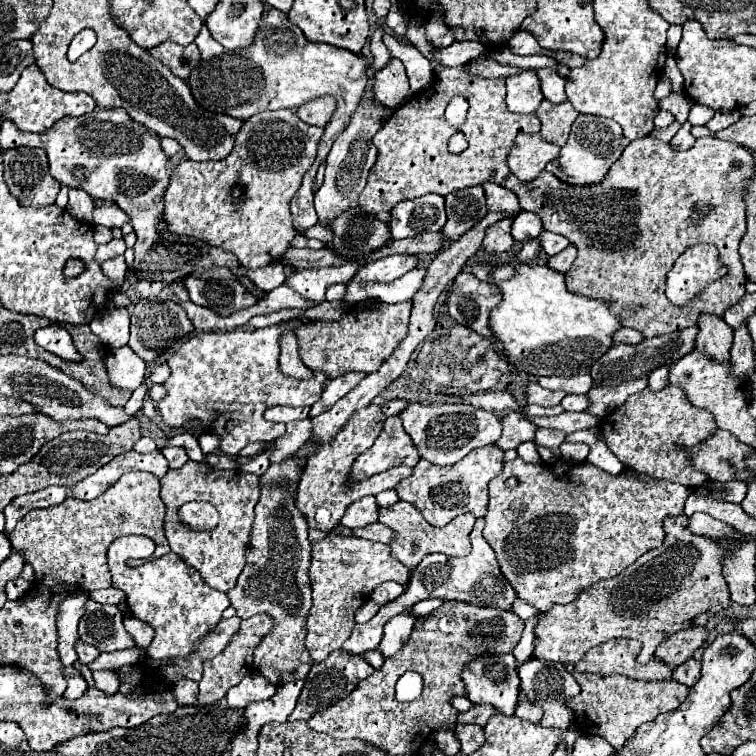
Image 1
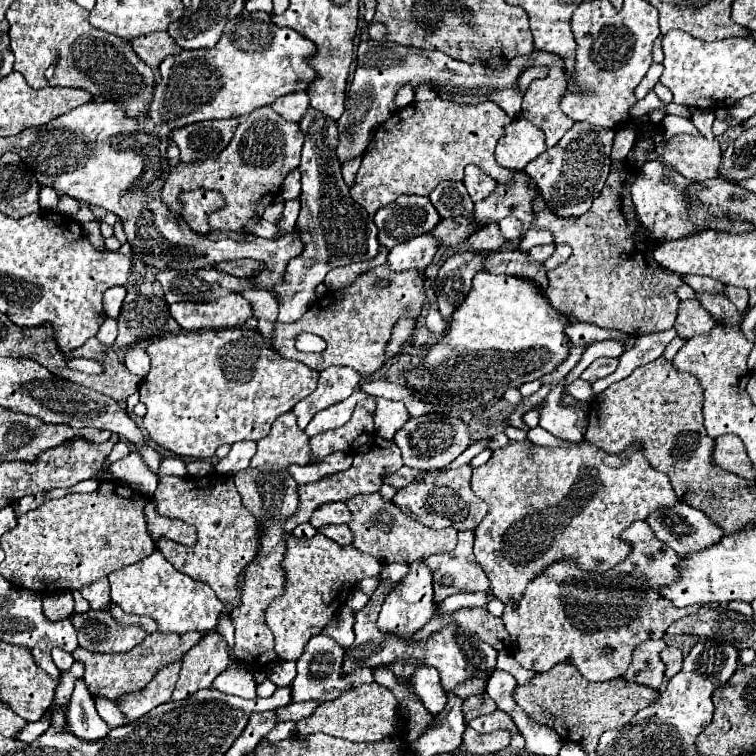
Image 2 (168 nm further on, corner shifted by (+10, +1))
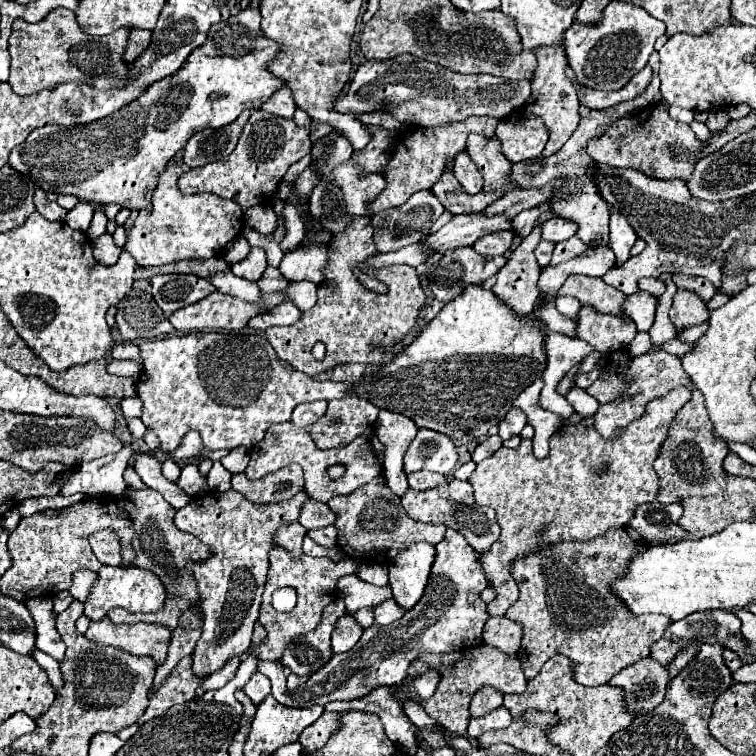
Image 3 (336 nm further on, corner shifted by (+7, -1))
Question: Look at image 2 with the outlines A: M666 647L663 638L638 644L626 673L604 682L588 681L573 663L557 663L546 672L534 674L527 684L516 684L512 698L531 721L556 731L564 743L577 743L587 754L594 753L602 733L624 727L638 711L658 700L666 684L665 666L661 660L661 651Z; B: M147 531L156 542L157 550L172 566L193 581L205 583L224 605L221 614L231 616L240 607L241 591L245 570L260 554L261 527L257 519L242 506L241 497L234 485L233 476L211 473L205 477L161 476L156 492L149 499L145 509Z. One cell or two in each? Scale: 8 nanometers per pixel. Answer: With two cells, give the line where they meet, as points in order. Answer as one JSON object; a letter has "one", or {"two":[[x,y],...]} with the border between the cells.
{"A":{"two":[[621,675],[628,681],[645,684],[659,691]]},"B":{"two":[[152,498],[159,512],[187,522],[196,531],[192,545],[164,537],[156,543]]}}

